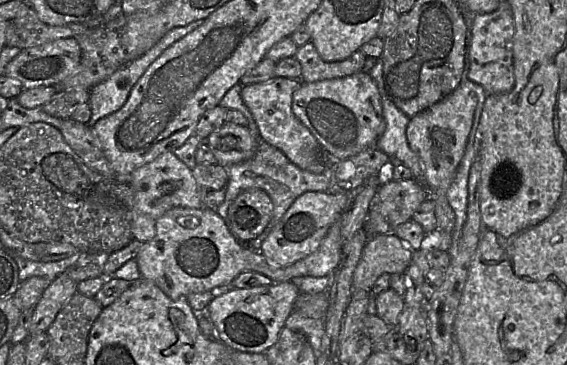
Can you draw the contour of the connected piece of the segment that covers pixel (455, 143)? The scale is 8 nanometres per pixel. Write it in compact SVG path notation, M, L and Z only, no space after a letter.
M458 86L446 98L410 118L406 129L408 144L417 155L424 172L429 198L435 202L437 228L450 234L454 229L455 214L446 199L446 191L464 156L476 105L475 93Z

